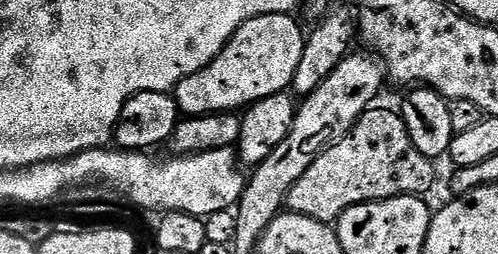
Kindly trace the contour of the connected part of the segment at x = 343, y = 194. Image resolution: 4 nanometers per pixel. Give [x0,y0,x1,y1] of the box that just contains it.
[286,105,437,225]

